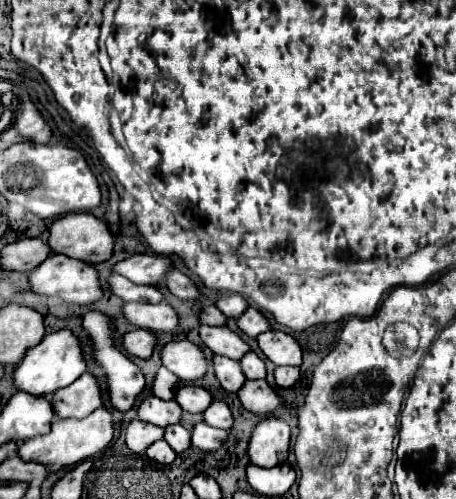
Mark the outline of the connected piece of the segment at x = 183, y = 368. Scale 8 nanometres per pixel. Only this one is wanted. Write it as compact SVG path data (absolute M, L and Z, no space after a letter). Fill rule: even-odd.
M187 339L165 343L159 349L159 357L163 367L173 371L173 375L177 375L179 381L201 379L207 371L207 361L201 349Z

